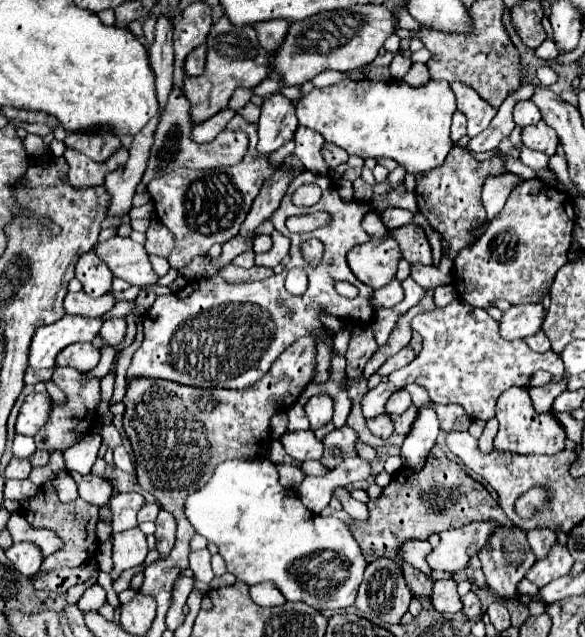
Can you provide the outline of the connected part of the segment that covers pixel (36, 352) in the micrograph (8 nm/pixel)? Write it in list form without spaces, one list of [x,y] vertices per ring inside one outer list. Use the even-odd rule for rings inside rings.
[[[64,316],[54,324],[40,326],[30,342],[28,366],[34,370],[54,368],[56,354],[74,342],[92,342],[102,320],[86,320],[82,316]]]

